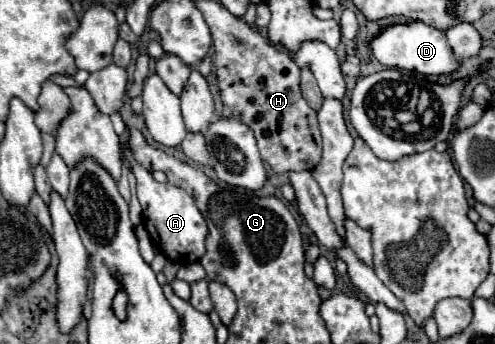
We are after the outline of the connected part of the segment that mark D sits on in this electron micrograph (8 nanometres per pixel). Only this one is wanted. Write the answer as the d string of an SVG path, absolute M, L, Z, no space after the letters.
M409 22L409 24L397 24L385 28L377 38L371 42L373 56L383 66L395 66L419 74L453 74L459 70L459 60L453 56L451 46L447 44L447 38L443 32L423 24L423 22Z

